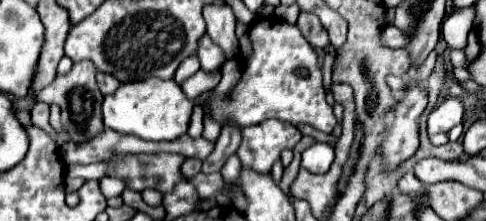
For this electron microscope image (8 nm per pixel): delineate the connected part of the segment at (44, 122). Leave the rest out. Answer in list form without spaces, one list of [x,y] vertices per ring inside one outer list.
[[[38,102],[38,104],[32,108],[30,114],[32,114],[32,124],[43,129],[49,137],[56,142],[57,134],[49,124],[50,105],[44,102]]]

